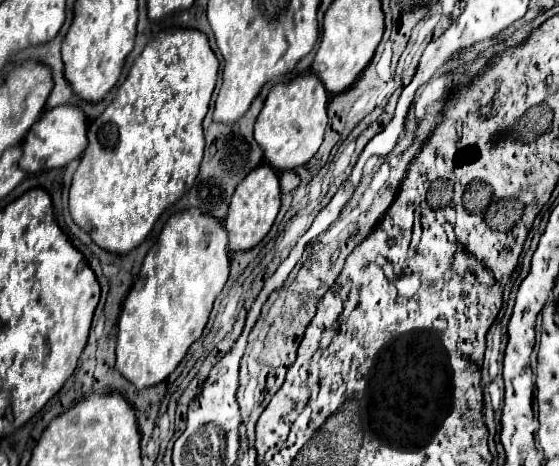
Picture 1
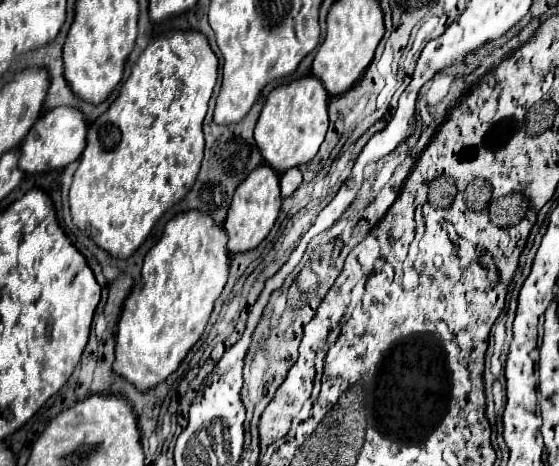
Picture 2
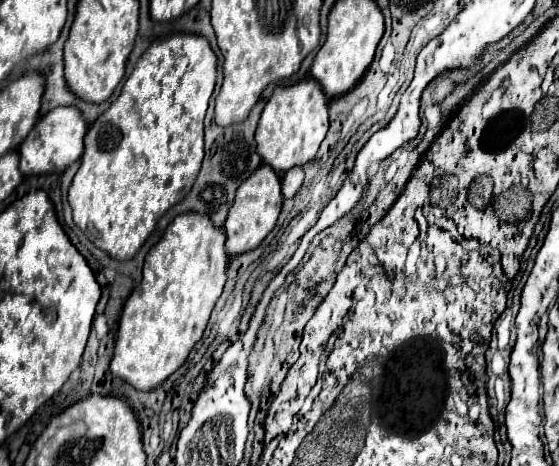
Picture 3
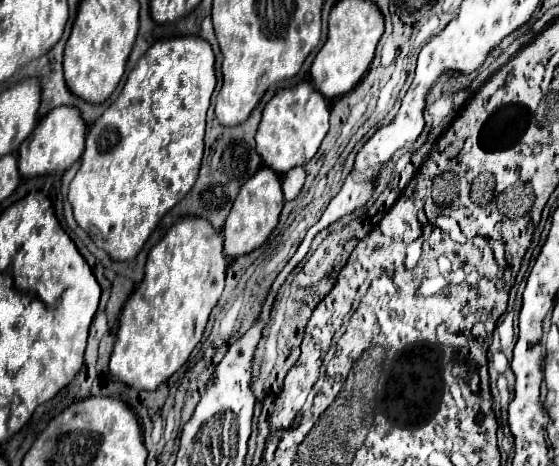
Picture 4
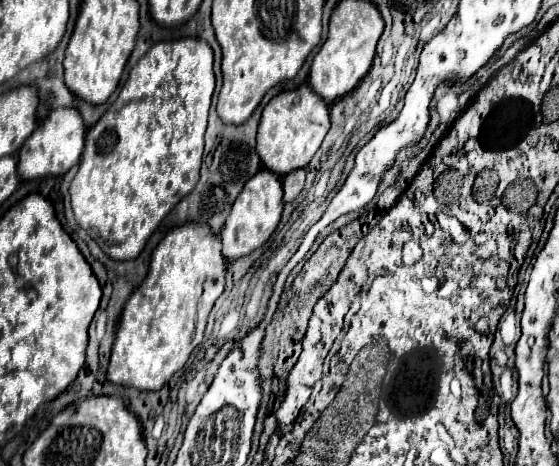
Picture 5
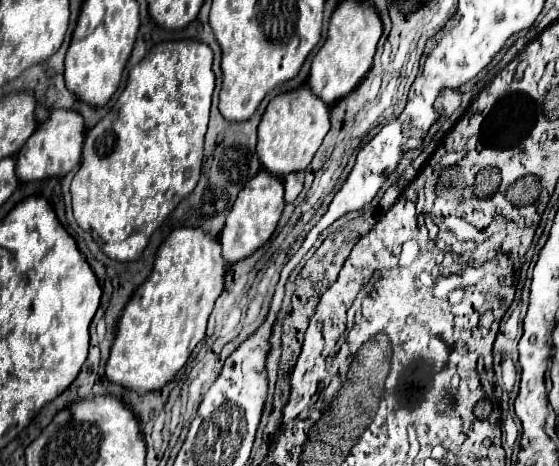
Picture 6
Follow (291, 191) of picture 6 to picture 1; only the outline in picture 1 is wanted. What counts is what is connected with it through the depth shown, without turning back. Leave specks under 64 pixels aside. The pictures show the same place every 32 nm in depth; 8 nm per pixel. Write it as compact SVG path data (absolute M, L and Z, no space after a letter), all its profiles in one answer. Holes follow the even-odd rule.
M288 170L288 172L284 172L284 174L280 176L282 192L290 192L290 190L294 190L298 184L300 184L300 178L298 178L298 174L292 172L292 170Z

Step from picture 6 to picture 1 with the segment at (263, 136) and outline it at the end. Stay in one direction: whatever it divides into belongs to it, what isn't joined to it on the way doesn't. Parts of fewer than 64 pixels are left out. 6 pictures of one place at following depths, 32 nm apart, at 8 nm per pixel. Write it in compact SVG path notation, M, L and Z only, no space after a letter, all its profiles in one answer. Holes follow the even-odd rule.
M300 74L290 82L276 84L264 102L262 112L258 114L254 126L254 138L260 144L266 162L284 172L298 166L304 166L320 148L324 138L324 128L328 122L326 104L328 92L314 74Z

